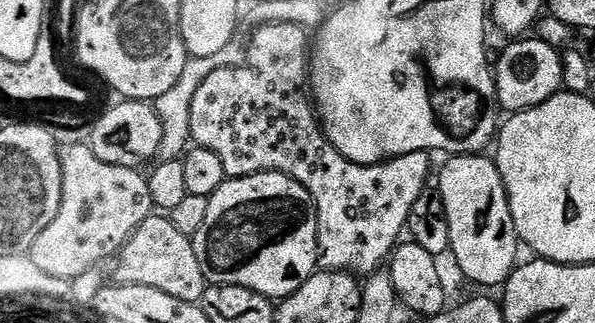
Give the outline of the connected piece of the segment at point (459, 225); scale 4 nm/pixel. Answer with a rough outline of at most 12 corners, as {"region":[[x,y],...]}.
{"region":[[486,154],[450,156],[436,188],[450,252],[497,289],[519,263],[506,184]]}

